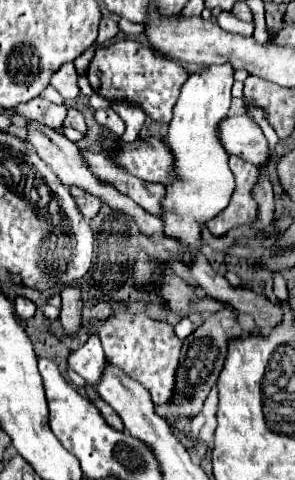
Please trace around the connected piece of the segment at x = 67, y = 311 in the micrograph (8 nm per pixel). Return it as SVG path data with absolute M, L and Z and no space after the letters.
M64 287L62 289L62 311L60 311L60 323L66 333L66 337L76 337L76 333L82 327L82 297L78 287Z

